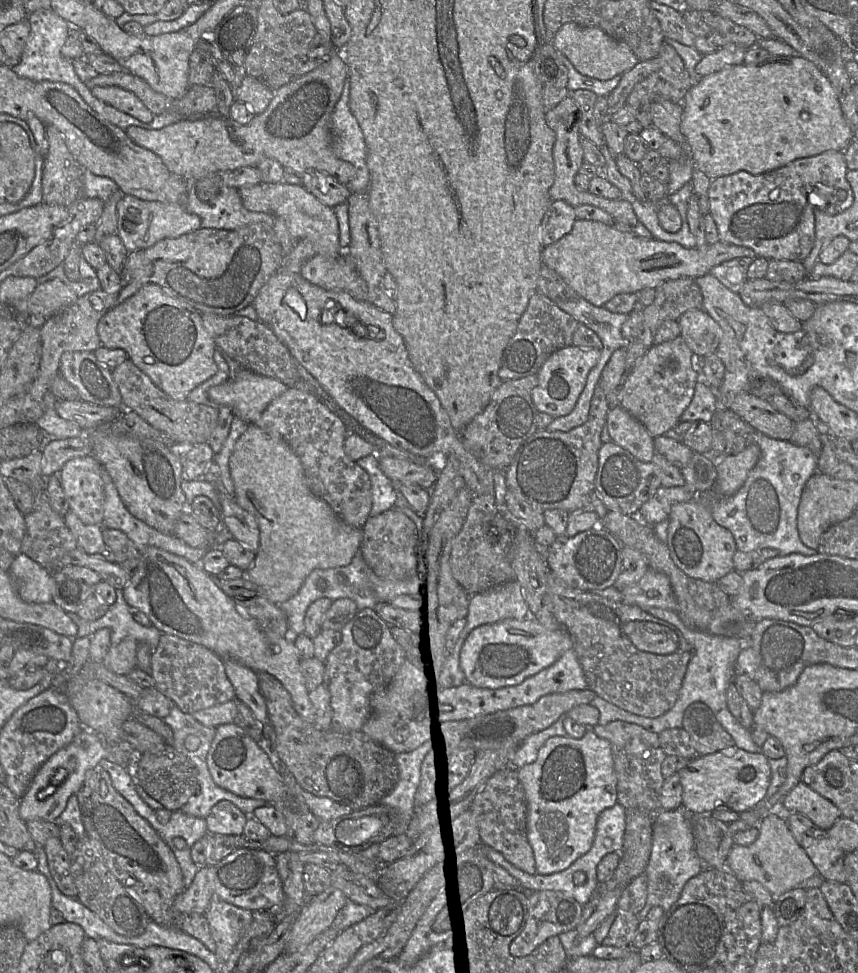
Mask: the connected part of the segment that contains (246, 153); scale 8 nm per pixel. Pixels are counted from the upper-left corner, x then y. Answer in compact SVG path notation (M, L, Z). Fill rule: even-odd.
M335 48L328 60L276 89L267 109L255 115L248 124L239 124L229 117L214 113L203 117L183 119L157 130L129 126L125 132L135 144L158 155L170 172L186 178L190 182L195 182L219 171L257 166L262 159L272 158L277 160L285 170L292 171L297 175L301 175L307 170L319 170L347 186L356 176L355 167L334 154L330 128L332 113L347 78L347 65L340 54L340 49Z

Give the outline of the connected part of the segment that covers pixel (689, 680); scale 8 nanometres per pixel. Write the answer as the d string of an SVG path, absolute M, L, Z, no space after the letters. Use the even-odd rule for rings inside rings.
M649 608L647 612L658 619L664 620L676 626L691 647L691 659L688 663L677 701L674 706L662 716L657 718L648 718L625 711L597 696L591 701L590 705L596 707L600 712L599 724L607 725L613 721L625 721L639 725L650 732L660 734L666 729L681 728L683 726L685 710L692 703L701 702L705 703L712 710L718 722L733 738L737 748L751 753L762 752L761 747L756 745L753 741L751 737L751 730L744 728L735 719L727 705L727 688L732 683L732 680L736 675L737 659L739 653L745 645L745 642L736 638L716 636L690 629L683 623L679 615L674 611L661 608Z

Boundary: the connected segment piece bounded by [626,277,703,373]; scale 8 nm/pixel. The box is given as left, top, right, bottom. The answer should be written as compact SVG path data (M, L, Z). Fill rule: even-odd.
M682 277L676 280L665 281L655 288L655 299L642 312L642 330L632 341L628 342L626 353L627 373L653 345L654 336L659 326L666 320L678 321L679 317L688 310L702 308L703 297L694 278Z

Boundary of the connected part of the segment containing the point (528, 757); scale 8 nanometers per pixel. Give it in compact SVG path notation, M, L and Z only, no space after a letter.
M561 716L550 727L540 732L533 733L523 740L513 755L510 763L511 766L521 768L532 764L537 758L539 749L549 738L554 736L567 736L564 728L563 716Z

